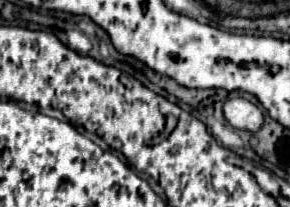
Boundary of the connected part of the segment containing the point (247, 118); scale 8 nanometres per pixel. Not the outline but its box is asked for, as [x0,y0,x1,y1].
[223,98,263,132]

